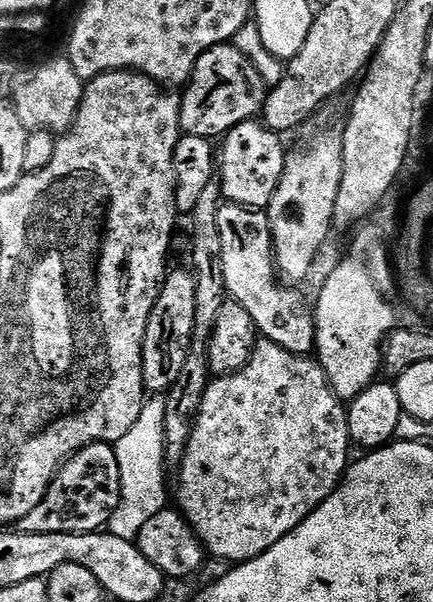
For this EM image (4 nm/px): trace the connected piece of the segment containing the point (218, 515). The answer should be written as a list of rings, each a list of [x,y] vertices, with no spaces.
[[[265,339],[258,340],[248,363],[240,372],[227,377],[214,377],[211,380],[209,387],[204,391],[204,399],[200,403],[200,411],[192,427],[192,435],[177,466],[179,469],[178,502],[176,502],[177,508],[186,517],[186,521],[194,528],[194,534],[201,539],[202,548],[211,558],[219,557],[222,561],[230,561],[226,563],[241,563],[256,559],[261,553],[268,551],[268,547],[280,543],[284,535],[288,535],[297,525],[304,523],[304,519],[308,519],[310,512],[321,501],[328,499],[330,492],[342,480],[348,468],[348,462],[351,460],[352,442],[348,431],[346,410],[347,406],[342,398],[334,393],[334,388],[331,387],[325,371],[313,356],[301,357],[292,351],[284,351],[284,347]]]

